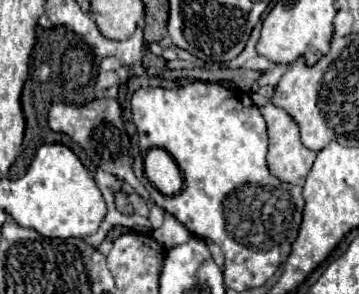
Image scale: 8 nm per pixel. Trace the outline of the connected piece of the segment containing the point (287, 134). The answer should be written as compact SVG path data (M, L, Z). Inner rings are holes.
M266 103L264 107L260 107L260 113L262 117L266 119L266 125L268 125L268 139L270 139L270 145L268 145L268 169L274 177L278 177L280 181L284 183L290 183L290 185L304 185L304 179L308 175L308 171L312 169L312 163L316 159L316 153L306 149L302 143L300 143L300 135L298 135L298 125L294 123L294 119L280 107L274 107L272 103Z

